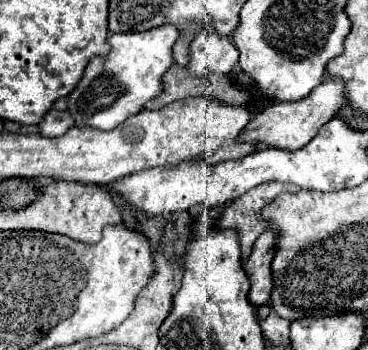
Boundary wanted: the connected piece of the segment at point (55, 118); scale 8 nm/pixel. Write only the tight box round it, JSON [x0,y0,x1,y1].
[39,108,75,138]

